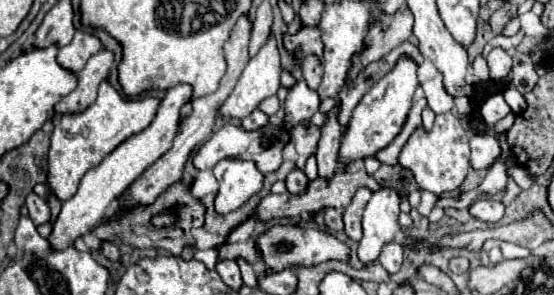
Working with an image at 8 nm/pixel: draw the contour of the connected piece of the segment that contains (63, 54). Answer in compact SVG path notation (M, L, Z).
M78 30L72 42L58 50L58 64L68 72L78 74L84 68L84 64L88 62L88 58L100 50L102 50L102 44L96 36L84 30Z

